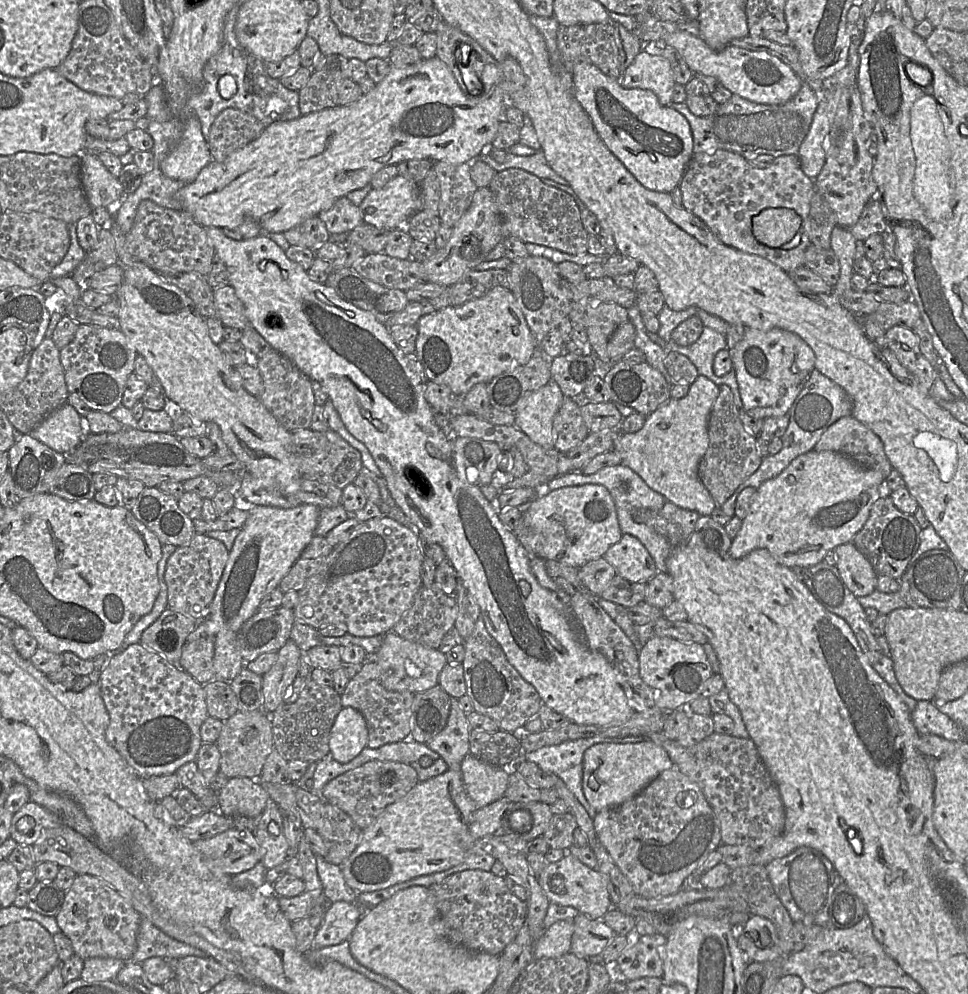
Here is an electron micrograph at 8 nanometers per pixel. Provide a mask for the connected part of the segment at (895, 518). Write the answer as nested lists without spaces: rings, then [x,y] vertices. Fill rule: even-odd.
[[[882,494],[872,505],[867,521],[852,542],[869,560],[876,575],[900,580],[919,547],[921,530],[914,515],[900,511],[889,495]]]

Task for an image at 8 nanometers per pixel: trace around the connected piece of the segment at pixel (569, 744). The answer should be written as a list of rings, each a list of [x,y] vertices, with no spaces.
[[[597,735],[592,738],[566,741],[522,754],[520,759],[537,764],[541,770],[562,780],[593,820],[597,811],[587,801],[582,785],[584,752],[598,743],[612,743],[612,737]]]

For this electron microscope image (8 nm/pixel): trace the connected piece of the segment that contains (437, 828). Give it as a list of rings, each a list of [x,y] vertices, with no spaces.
[[[451,698],[450,714],[445,728],[427,743],[448,765],[447,770],[424,782],[419,782],[405,796],[392,803],[362,830],[362,837],[350,856],[340,865],[346,883],[357,893],[371,892],[405,882],[407,880],[446,870],[472,854],[476,849],[484,850],[485,840],[475,839],[468,828],[468,818],[475,810],[468,796],[461,775],[461,764],[469,754],[470,726],[467,714],[462,710],[459,699]]]

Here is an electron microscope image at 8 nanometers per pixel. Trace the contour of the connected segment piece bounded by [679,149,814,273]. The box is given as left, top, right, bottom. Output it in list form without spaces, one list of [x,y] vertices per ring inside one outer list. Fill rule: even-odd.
[[[728,150],[694,154],[679,187],[683,195],[683,207],[699,217],[725,245],[768,260],[787,273],[805,267],[805,251],[811,244],[808,233],[814,180],[803,172],[797,155],[779,156],[774,158],[769,167],[761,169],[752,166],[740,154]],[[766,208],[789,208],[805,219],[801,226],[802,241],[796,248],[770,248],[754,237],[752,220]]]

